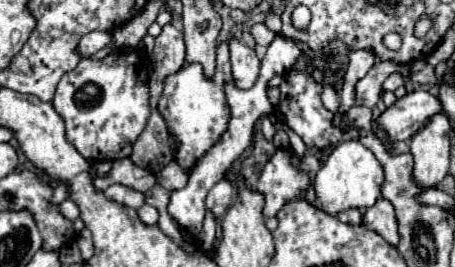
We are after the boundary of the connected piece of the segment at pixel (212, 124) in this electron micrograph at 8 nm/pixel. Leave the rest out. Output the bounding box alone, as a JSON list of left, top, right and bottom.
[159,42,233,168]

